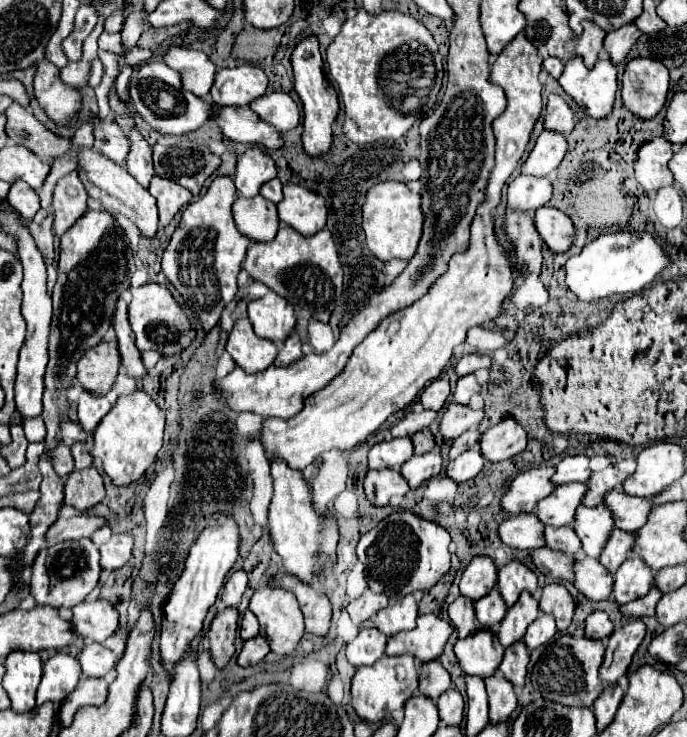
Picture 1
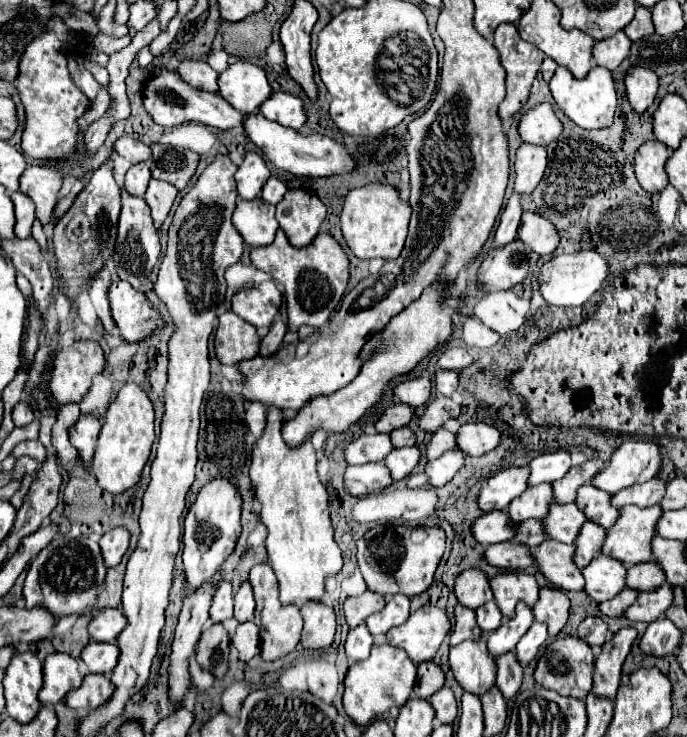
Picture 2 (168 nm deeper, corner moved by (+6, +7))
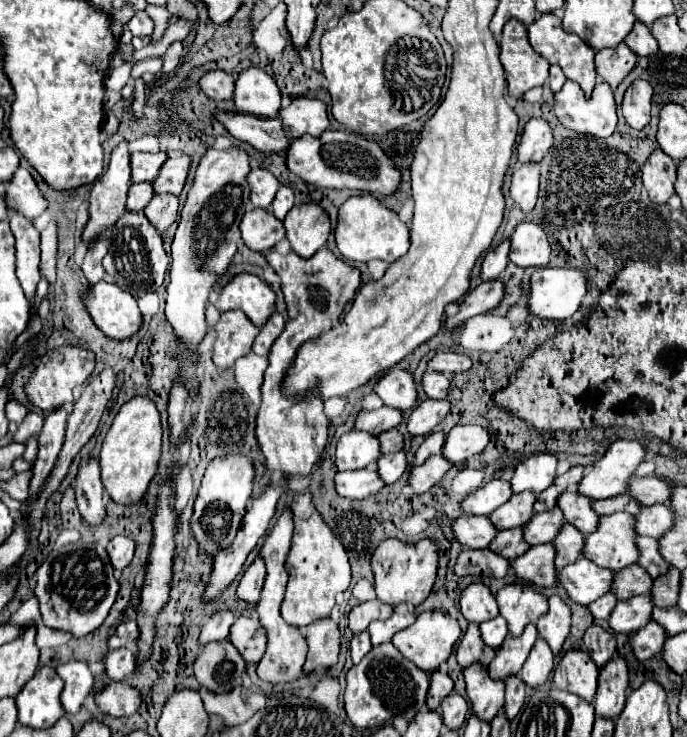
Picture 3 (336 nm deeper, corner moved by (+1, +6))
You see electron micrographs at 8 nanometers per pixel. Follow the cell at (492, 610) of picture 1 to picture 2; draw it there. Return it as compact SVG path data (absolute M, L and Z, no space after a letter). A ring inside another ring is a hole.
M490 600L488 604L484 604L484 606L480 606L476 610L476 622L484 632L494 632L500 626L502 614L500 614L500 610L498 610L494 600Z

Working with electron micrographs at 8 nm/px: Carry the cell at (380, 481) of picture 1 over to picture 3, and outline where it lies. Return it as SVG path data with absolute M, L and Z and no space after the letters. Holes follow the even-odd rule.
M359 469L359 471L341 471L335 475L335 487L341 497L347 499L365 499L369 495L379 493L385 483L375 469Z

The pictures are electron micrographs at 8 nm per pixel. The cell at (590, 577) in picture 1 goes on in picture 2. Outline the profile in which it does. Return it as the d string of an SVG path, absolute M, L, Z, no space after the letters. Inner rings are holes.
M544 540L540 546L532 548L530 554L538 570L544 574L548 582L552 582L552 586L574 590L574 592L584 588L582 572L572 562L574 544L560 544L556 540Z

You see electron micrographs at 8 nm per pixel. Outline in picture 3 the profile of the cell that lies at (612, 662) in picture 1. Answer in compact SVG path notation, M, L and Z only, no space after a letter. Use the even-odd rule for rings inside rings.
M613 655L613 659L607 661L599 669L599 687L597 687L597 695L595 695L595 715L607 717L607 719L617 719L619 713L623 711L623 705L625 705L627 685L629 685L629 681L627 681L627 661L621 655Z

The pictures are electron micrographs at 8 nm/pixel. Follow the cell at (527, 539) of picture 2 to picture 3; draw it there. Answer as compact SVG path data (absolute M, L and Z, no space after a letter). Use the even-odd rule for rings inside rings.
M513 527L513 529L499 531L489 547L491 547L491 551L499 553L501 557L513 561L529 549L529 543L523 539L523 527Z

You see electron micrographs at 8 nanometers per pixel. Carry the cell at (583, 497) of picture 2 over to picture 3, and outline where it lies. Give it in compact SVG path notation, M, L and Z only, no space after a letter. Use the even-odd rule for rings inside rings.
M567 491L561 495L561 501L557 505L565 513L565 521L577 525L577 529L581 529L585 535L597 531L599 513L593 509L589 497L577 491Z

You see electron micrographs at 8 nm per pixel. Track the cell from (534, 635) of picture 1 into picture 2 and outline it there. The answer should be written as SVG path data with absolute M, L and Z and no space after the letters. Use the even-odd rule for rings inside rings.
M534 622L532 628L522 636L522 640L518 642L516 646L516 658L518 662L524 666L528 666L540 652L540 648L544 646L548 638L548 632L546 632L546 624L540 624L540 622Z

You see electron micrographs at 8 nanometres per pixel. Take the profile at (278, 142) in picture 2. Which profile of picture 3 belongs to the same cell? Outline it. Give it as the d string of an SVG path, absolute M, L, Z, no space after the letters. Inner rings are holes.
M325 131L321 137L297 137L289 143L289 147L285 147L283 157L287 169L313 187L359 189L373 195L389 195L399 187L401 181L401 173L375 141L347 131Z

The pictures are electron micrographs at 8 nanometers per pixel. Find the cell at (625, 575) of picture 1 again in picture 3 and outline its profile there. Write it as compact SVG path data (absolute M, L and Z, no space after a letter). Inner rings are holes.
M585 557L573 565L567 565L565 569L559 569L557 577L559 585L565 587L569 597L579 605L593 603L595 599L609 593L613 585L613 571L595 565Z

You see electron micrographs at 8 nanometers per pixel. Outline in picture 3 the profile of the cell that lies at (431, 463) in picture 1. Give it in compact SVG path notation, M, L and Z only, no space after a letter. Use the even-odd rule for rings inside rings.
M397 451L397 453L393 453L393 455L381 455L379 461L377 461L377 467L379 467L381 479L383 479L387 485L399 481L401 475L407 471L405 451Z

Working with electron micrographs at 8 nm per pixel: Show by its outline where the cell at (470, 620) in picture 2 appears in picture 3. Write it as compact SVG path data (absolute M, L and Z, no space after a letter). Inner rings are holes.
M475 623L467 625L465 635L461 637L457 645L457 661L461 667L467 667L475 661L481 661L483 665L489 665L489 661L495 657L495 649L485 645L479 635L479 627Z

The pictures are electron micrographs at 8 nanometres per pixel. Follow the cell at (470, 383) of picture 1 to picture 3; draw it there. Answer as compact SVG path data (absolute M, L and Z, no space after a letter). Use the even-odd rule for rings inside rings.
M427 371L423 375L423 389L431 399L445 399L449 393L449 387L451 387L451 381L443 373Z

